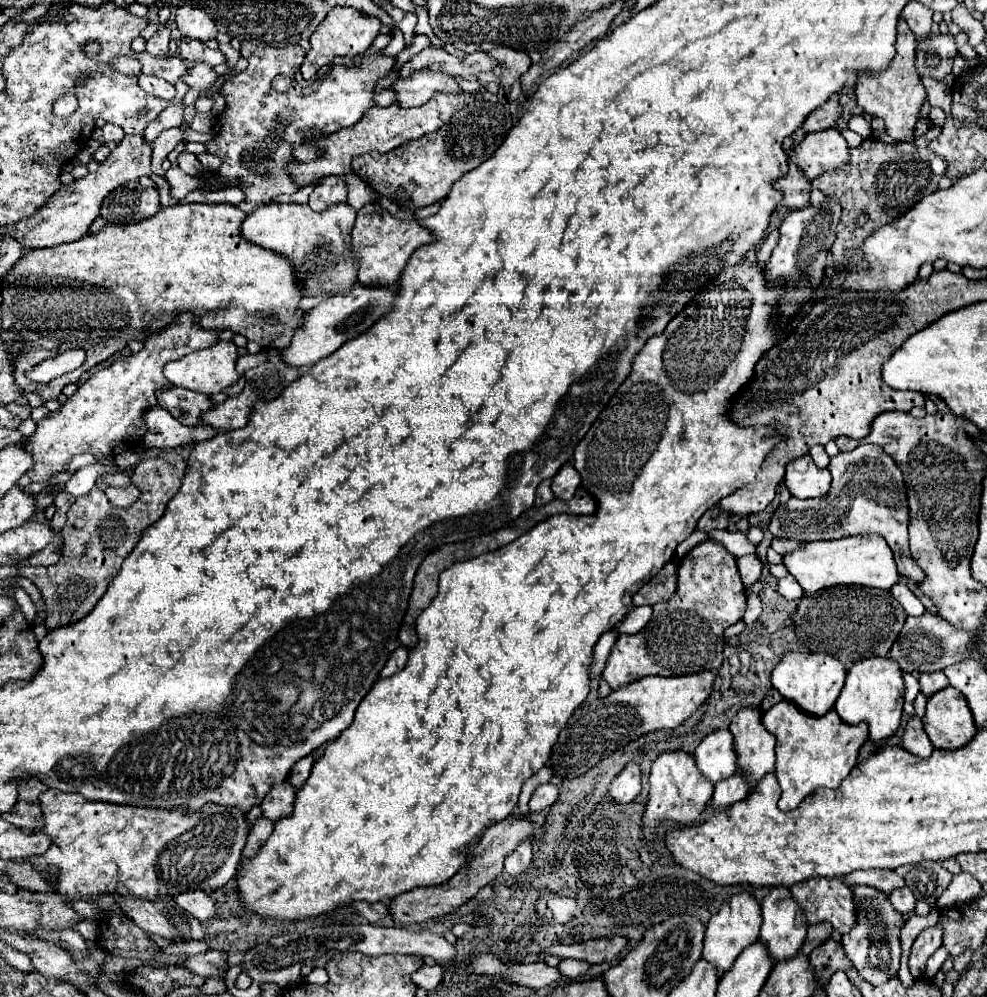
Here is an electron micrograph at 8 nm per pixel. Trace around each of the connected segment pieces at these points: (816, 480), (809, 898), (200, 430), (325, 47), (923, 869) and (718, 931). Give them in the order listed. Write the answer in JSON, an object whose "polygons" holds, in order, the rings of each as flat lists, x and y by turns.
{"polygons":[[[800,456,786,466,784,486,794,498,816,498,830,490,830,472,814,466,810,456]],[[808,878,794,884,790,892,806,912,808,924,830,922,842,934,854,928,852,892,840,878]],[[160,406,146,408,142,420,146,424,146,434,142,436,144,448,178,448,188,442,208,440,216,434,212,428,204,428,204,426,186,428,178,424,178,420,174,420]],[[336,6,328,12,328,16,322,20,322,24,314,30,314,34,310,36,310,50,306,52,306,58,300,66,302,78,310,80,320,66,332,62,336,56,358,56,366,52,370,48,370,44,374,42,374,38,378,36,380,30,380,20,374,16,366,16,354,8,342,8]],[[922,860,912,866,912,870,906,874,906,886,914,892,916,900,922,900,930,906,936,904,940,894,948,888,952,882,952,876,946,868,940,866,940,862,928,862]],[[748,892,732,896,726,904,722,904,718,914,714,914,714,918,710,918,710,922,706,926,702,958,716,964,720,974,728,972,730,966,734,964,734,960,738,958,738,954,760,938,760,926,762,926,762,910,760,910,758,900]]]}

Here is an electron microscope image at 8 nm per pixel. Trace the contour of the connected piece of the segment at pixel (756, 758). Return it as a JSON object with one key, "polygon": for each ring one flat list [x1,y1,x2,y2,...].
{"polygon":[[760,708,738,710,730,732,734,734,738,770,744,772,748,784,754,788,764,774,774,772,776,738,764,728]]}

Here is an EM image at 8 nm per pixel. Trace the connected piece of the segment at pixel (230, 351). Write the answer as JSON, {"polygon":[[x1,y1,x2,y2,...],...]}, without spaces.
{"polygon":[[216,342,214,346,210,346,206,350,192,352,188,356,184,356,182,360,166,364,164,366,164,376,168,378,168,382,172,386,180,386,180,388,202,392,202,394,210,396,210,394,222,392,226,386,230,386,238,380,236,358,238,358,238,354,236,354,236,346,232,342]]}

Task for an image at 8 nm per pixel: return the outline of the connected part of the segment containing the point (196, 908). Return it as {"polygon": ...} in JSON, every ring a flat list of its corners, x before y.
{"polygon":[[182,892,182,896,176,896,174,902,192,916,196,916,200,922,210,920,216,914,216,906,206,892]]}

